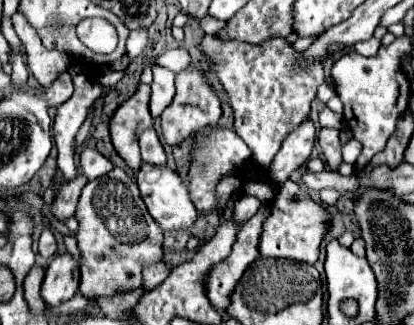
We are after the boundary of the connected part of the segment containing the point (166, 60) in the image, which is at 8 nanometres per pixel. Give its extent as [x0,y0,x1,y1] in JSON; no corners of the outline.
[156,46,190,72]

